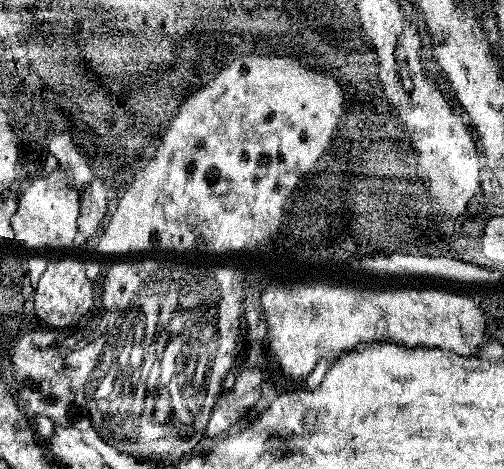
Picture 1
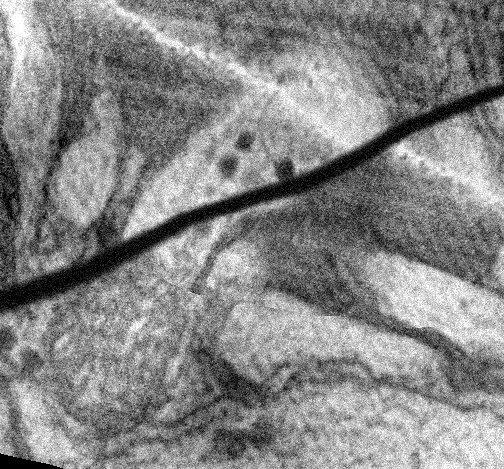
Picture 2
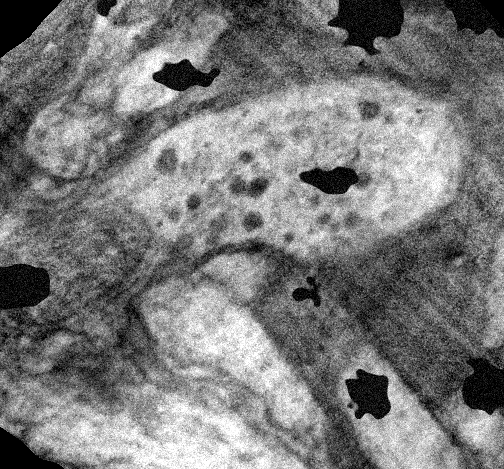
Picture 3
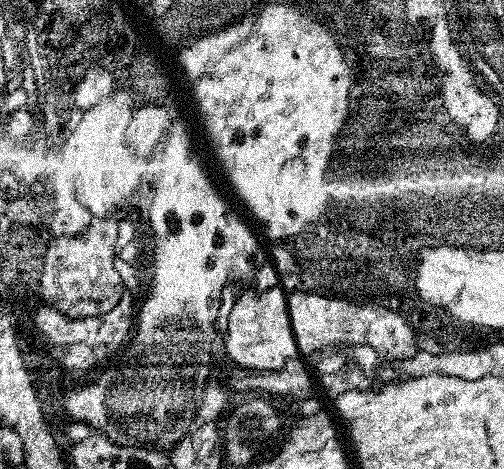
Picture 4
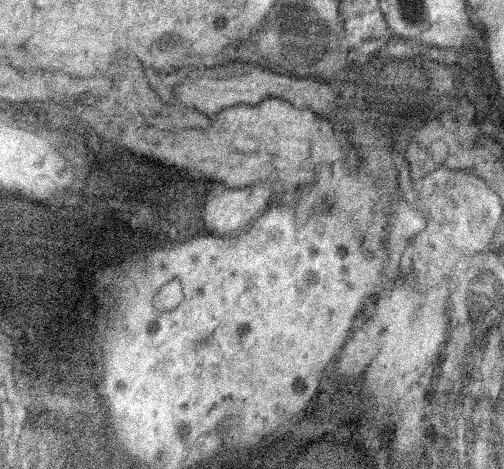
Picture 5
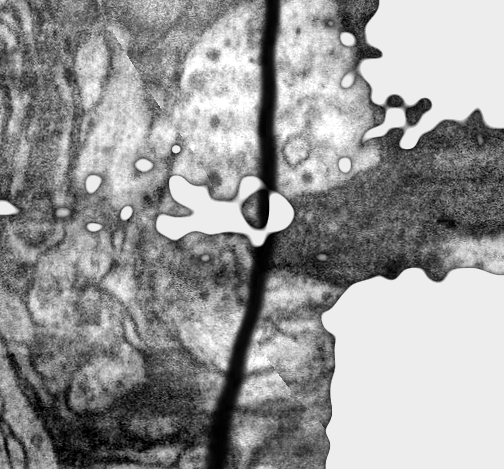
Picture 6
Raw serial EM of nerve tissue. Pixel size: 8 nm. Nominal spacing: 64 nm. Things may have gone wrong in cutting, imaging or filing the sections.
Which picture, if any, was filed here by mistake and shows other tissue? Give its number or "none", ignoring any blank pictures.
none

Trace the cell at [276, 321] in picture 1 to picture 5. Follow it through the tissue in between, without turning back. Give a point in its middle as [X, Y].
[280, 144]

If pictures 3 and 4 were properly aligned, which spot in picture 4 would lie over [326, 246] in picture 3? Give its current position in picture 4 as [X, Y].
[297, 202]

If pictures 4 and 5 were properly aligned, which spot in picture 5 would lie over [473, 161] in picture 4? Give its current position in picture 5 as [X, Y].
[1, 285]

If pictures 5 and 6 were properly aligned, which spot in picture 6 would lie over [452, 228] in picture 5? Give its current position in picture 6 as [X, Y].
[76, 282]

